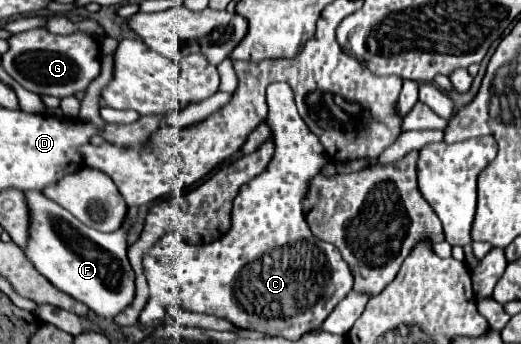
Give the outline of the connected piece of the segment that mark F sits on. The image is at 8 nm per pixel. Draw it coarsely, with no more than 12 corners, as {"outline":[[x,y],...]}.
{"outline":[[25,194],[33,266],[113,320],[135,298],[129,228]]}

